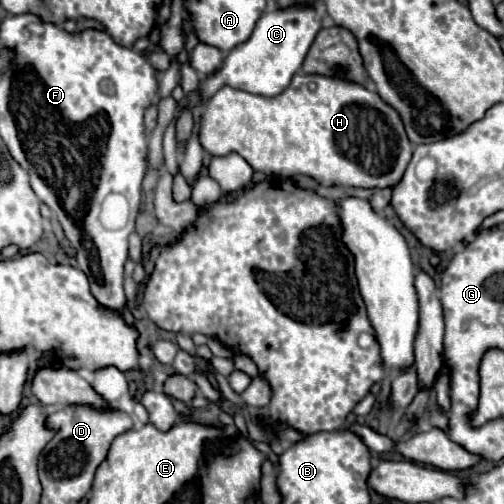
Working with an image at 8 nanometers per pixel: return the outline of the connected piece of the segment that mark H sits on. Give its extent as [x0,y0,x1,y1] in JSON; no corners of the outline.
[199,76,411,188]

